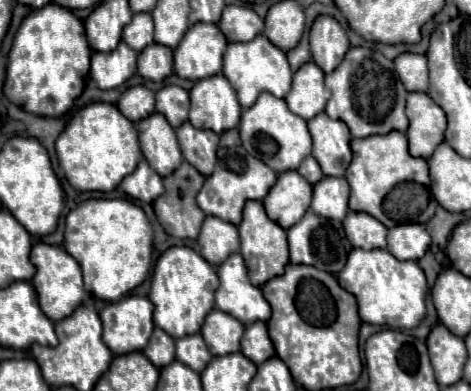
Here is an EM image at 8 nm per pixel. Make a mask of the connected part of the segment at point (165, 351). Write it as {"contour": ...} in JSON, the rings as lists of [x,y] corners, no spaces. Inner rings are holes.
{"contour":[[[154,328],[154,336],[150,338],[150,344],[144,348],[144,356],[156,368],[164,368],[174,360],[174,338],[170,338],[164,330]]]}

